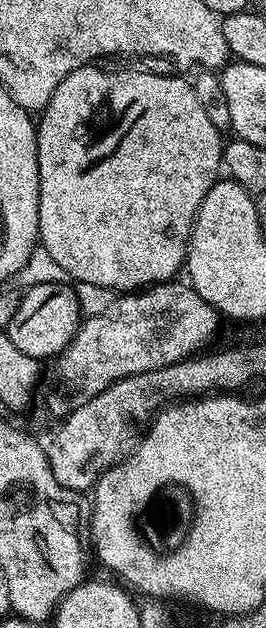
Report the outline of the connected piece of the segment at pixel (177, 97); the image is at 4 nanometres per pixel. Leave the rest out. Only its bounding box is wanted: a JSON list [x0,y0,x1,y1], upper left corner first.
[37,64,224,292]

